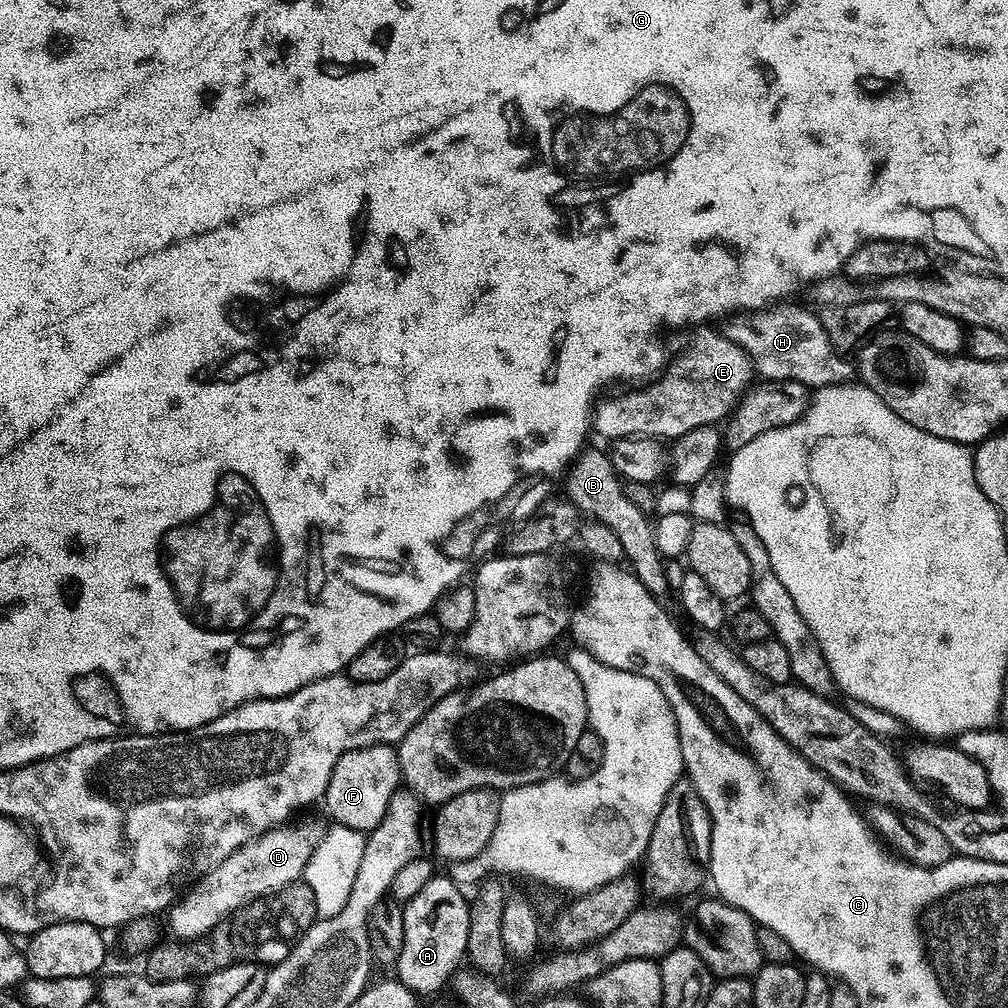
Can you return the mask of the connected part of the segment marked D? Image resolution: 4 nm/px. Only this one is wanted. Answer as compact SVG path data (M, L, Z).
M300 820L297 824L292 823L285 822L270 829L269 832L263 832L251 842L243 844L241 848L234 850L234 854L230 854L230 858L221 862L214 871L208 873L207 876L200 877L195 884L191 885L183 893L182 899L167 909L166 916L172 926L171 935L178 940L199 940L211 933L219 920L243 907L248 901L267 896L269 892L276 892L280 888L295 885L303 877L306 862L310 862L310 854L314 854L318 842L322 842L326 828L316 820Z

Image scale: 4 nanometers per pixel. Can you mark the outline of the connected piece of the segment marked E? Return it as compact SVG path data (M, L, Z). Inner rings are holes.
M699 325L684 348L650 383L604 399L595 405L592 428L606 440L646 436L673 440L702 425L723 421L734 409L754 377L752 361L736 343L711 325Z

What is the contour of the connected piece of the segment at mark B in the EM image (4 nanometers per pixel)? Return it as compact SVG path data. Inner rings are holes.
M589 448L583 449L569 467L565 495L581 513L612 528L622 544L625 559L631 562L629 565L633 575L639 578L649 593L662 596L662 593L669 591L669 586L664 572L665 561L654 541L653 525L647 513L634 506L624 495L623 481L614 470L611 455L607 451Z

